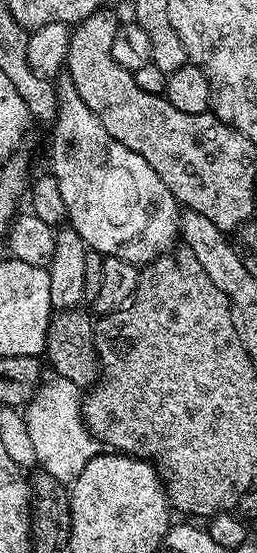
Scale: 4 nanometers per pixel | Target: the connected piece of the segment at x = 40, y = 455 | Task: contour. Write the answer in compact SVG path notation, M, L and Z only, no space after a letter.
M58 376L44 381L36 395L29 401L23 415L27 422L27 432L34 449L38 465L64 484L77 480L91 458L100 455L101 444L85 425L81 414L82 389L69 379Z

